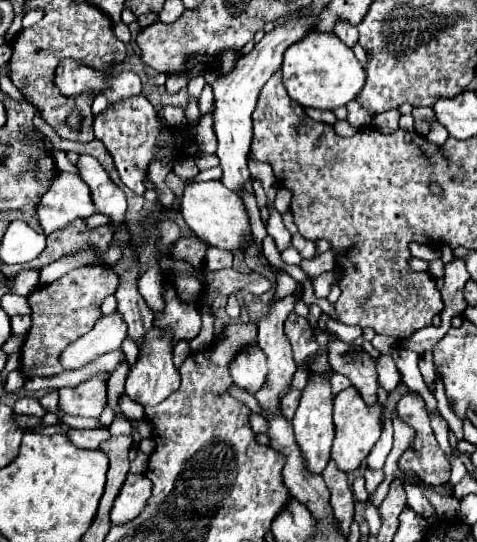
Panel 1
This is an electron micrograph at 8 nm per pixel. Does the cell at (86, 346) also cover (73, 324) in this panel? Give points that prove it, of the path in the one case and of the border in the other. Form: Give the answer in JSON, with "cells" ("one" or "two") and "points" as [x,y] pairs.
{"cells":"two","points":[[64,371],[64,367],[60,364],[60,354],[72,342],[90,332],[96,325],[96,322],[103,317]]}

